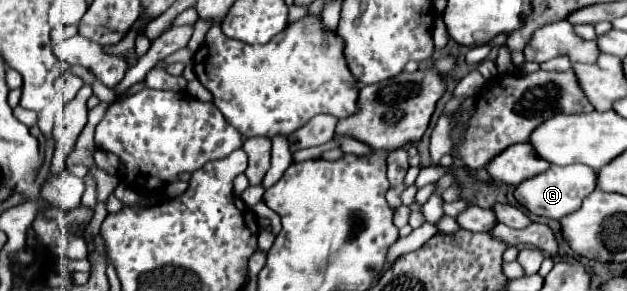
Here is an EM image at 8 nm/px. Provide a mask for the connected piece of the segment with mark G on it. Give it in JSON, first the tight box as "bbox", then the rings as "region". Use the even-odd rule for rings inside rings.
{"bbox":[514,164,596,220],"region":[[[570,164],[570,166],[550,166],[542,174],[536,174],[532,178],[516,184],[514,198],[522,208],[526,208],[528,212],[532,212],[536,216],[560,220],[566,214],[578,210],[582,204],[582,198],[586,198],[586,194],[590,194],[594,190],[596,190],[594,170],[590,170],[588,166]]]}

